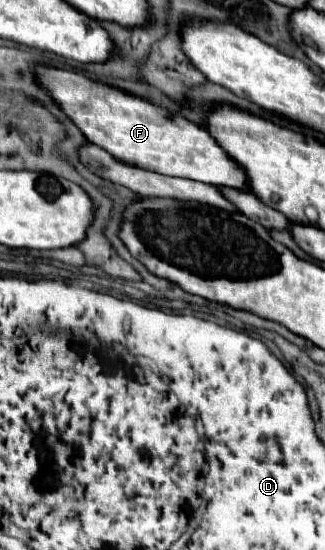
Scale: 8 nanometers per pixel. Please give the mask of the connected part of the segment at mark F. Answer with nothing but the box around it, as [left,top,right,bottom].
[36,67,250,191]

